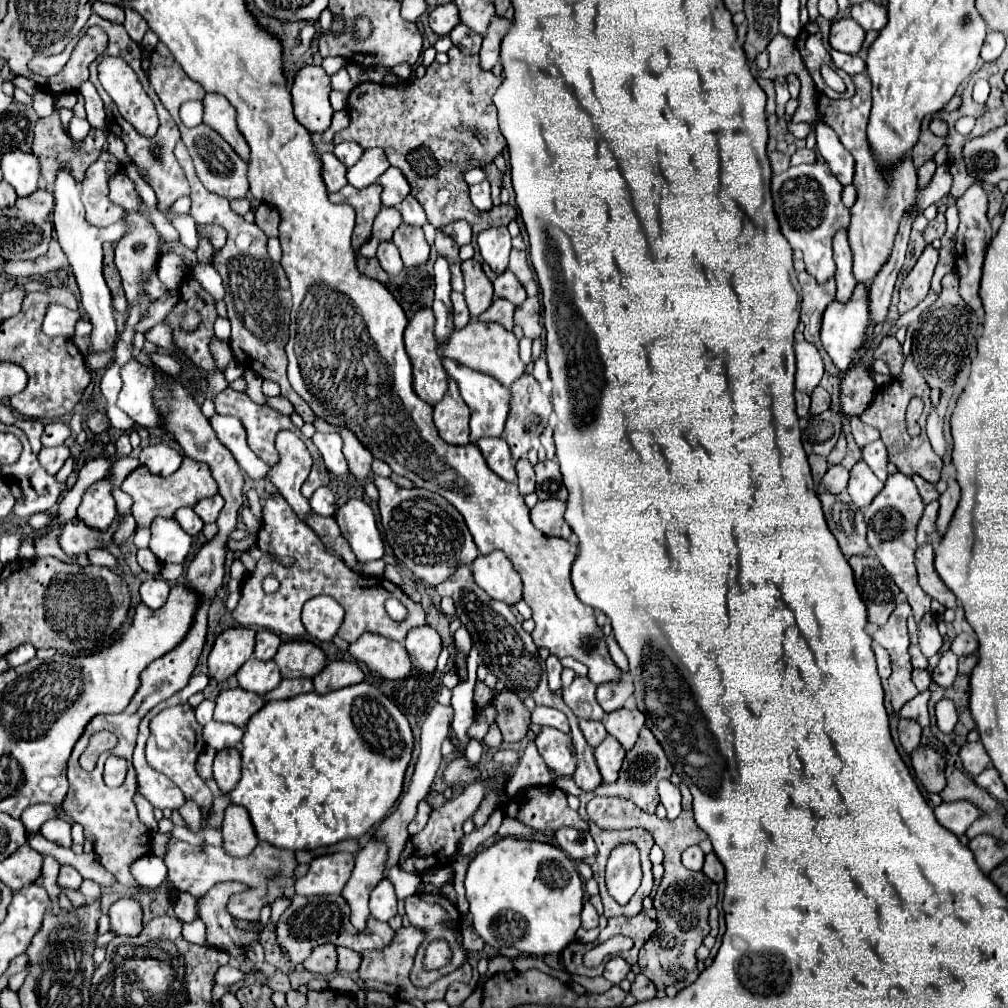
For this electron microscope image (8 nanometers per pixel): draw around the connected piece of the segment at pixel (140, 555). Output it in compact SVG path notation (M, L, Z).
M149 548L144 550L137 550L136 559L140 567L147 573L157 574L160 572L161 566L158 559Z

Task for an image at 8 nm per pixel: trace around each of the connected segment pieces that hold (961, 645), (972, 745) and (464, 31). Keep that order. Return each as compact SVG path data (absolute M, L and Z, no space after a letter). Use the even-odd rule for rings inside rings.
M962 632L962 634L958 634L958 636L954 638L952 650L954 650L954 654L958 654L958 656L968 656L968 654L972 654L972 652L978 650L978 640L976 640L976 636Z
M966 742L966 746L960 750L960 758L964 770L972 776L978 776L990 764L990 756L986 754L982 742Z
M462 22L450 32L450 38L452 38L454 46L458 46L464 54L478 54L480 46L482 46L482 36L474 34L474 30L470 30Z

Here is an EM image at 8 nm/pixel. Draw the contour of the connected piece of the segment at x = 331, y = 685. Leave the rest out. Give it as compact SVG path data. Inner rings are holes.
M337 660L330 662L326 670L316 674L312 680L314 680L314 692L328 694L332 690L360 684L364 680L364 673L352 660Z

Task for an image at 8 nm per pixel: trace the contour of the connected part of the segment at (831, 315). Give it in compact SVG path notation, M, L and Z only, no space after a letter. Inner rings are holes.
M858 284L854 290L854 298L848 306L842 306L840 302L832 302L824 312L820 340L840 372L848 370L854 354L858 354L858 346L862 346L862 332L866 332L866 322L870 320L870 316L866 314L866 298L868 298L868 288Z

